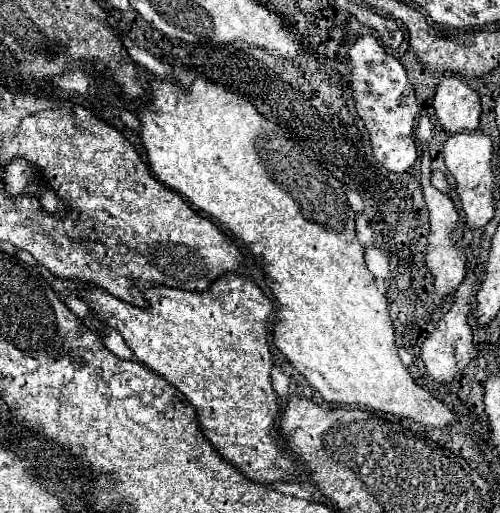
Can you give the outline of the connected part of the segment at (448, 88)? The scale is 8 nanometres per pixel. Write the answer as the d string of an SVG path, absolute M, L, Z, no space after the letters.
M452 74L440 78L434 96L434 110L444 132L448 134L474 132L480 128L482 110L478 94Z

